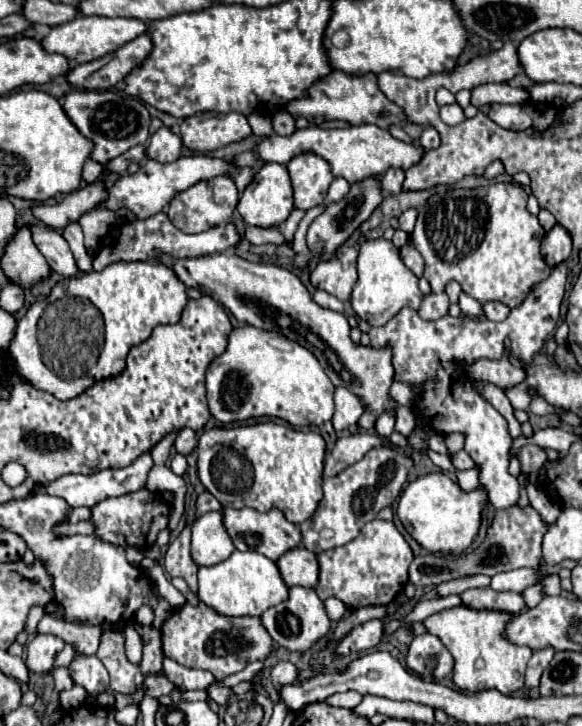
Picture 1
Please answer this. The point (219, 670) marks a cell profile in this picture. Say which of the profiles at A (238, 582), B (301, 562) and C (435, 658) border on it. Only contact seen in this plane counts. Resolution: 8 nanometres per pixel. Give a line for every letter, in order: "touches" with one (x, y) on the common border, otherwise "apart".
A: touches (226, 615)
B: apart
C: apart

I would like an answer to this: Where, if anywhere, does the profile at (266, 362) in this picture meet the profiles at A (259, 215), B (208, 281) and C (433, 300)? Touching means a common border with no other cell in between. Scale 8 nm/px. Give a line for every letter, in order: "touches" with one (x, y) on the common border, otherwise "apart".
A: apart
B: touches (300, 345)
C: apart

